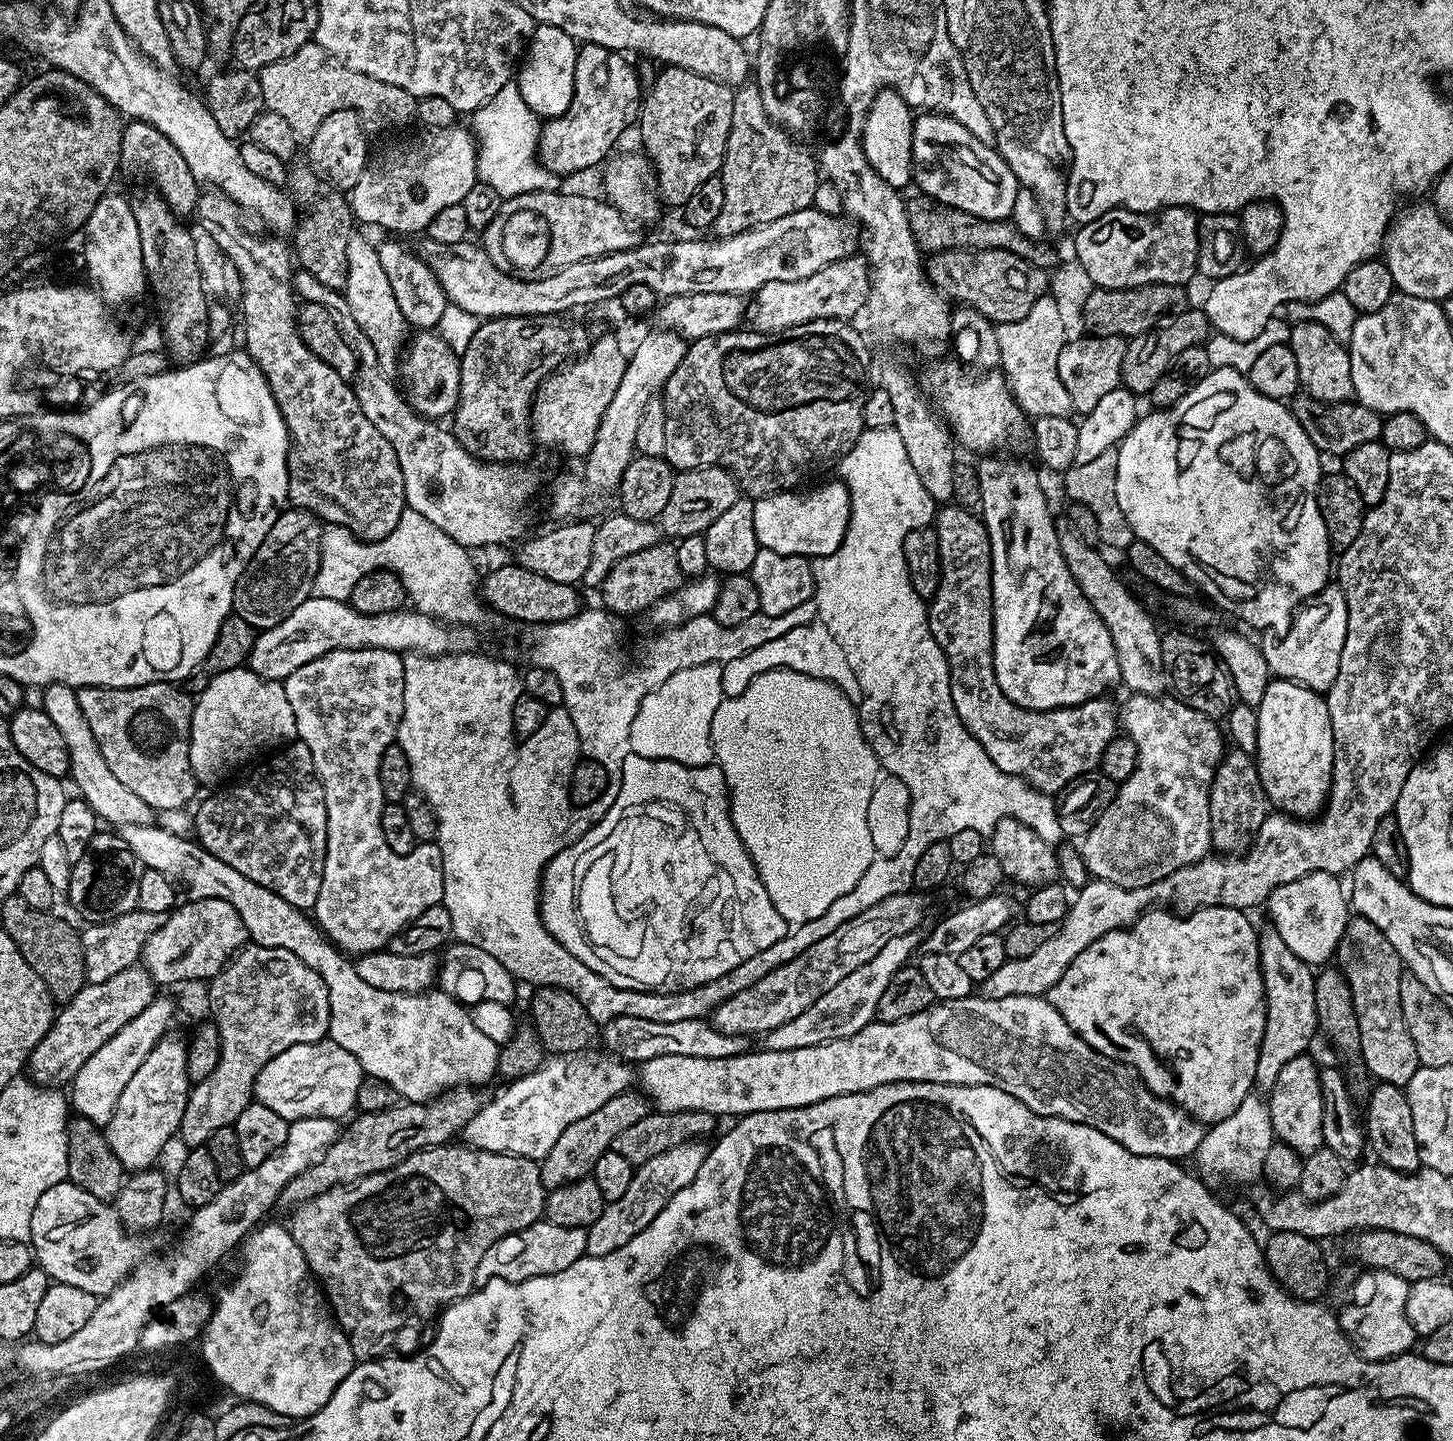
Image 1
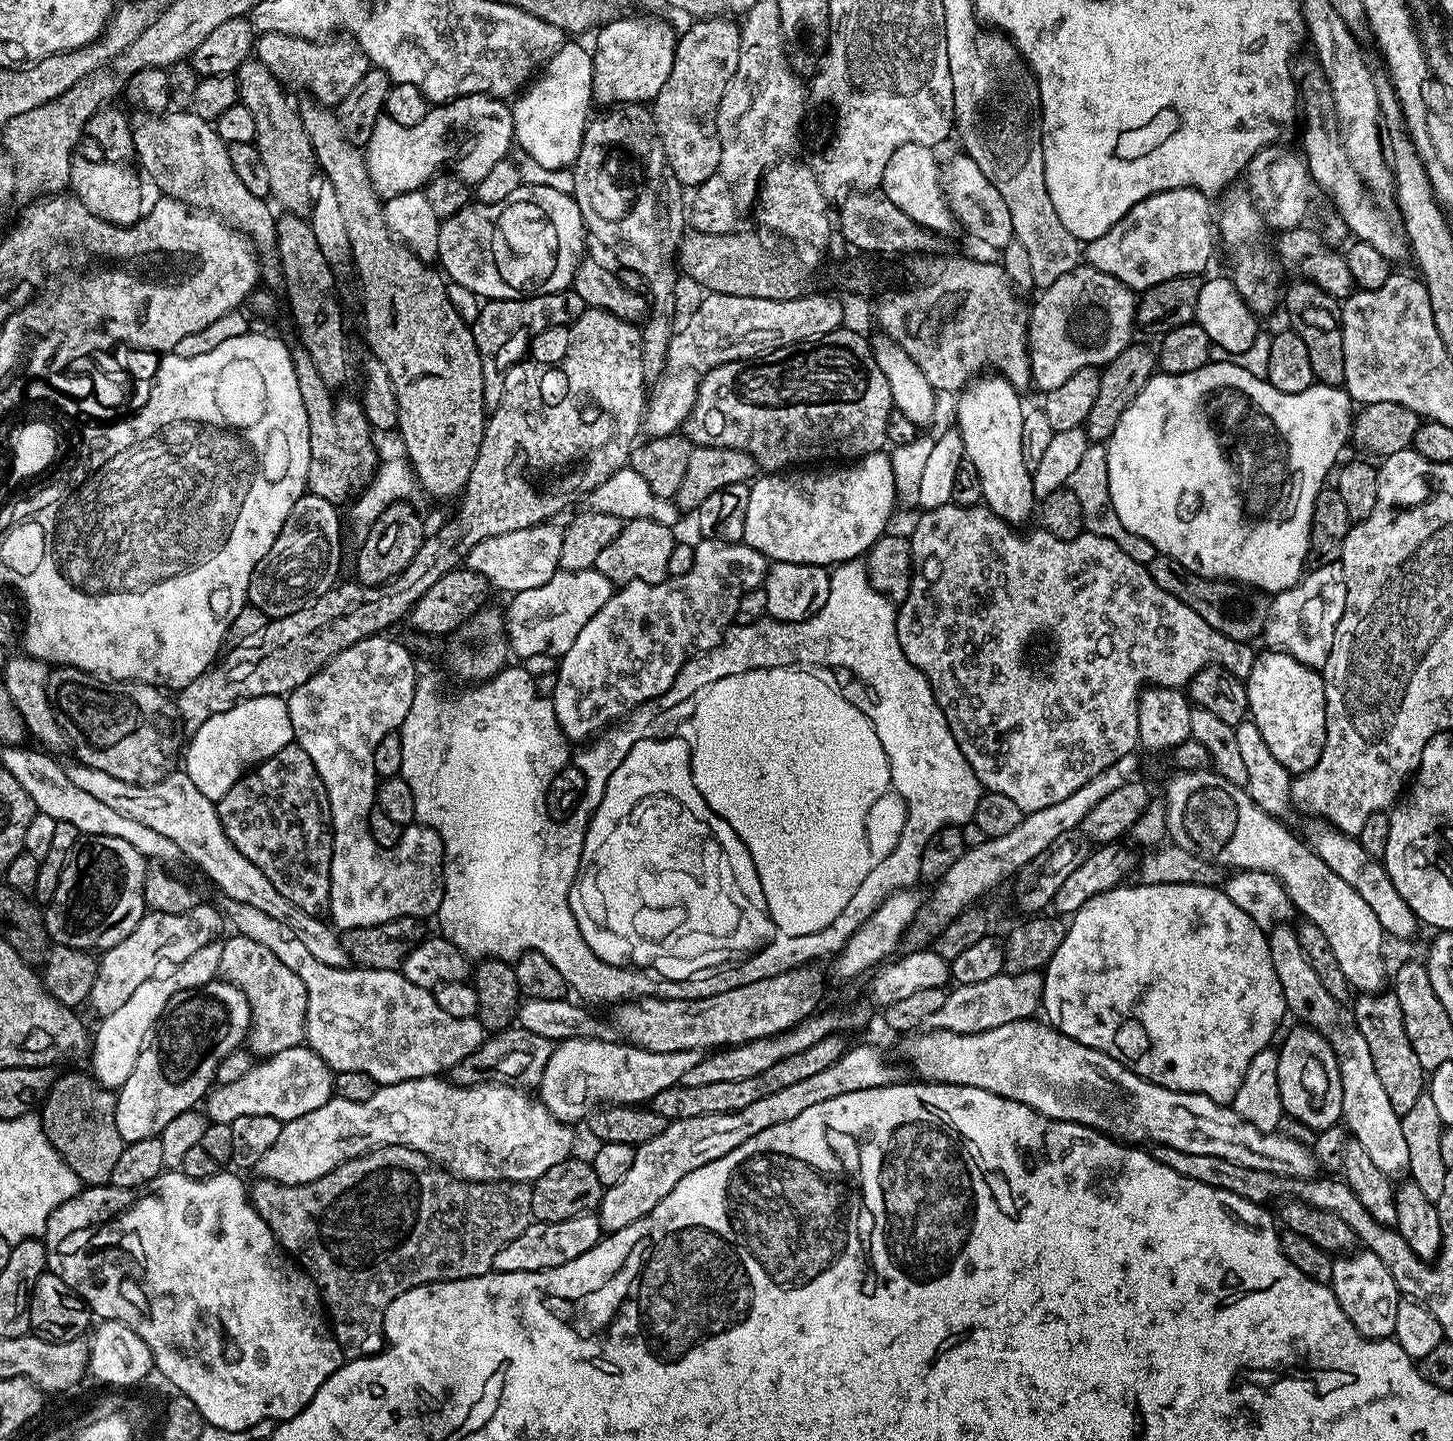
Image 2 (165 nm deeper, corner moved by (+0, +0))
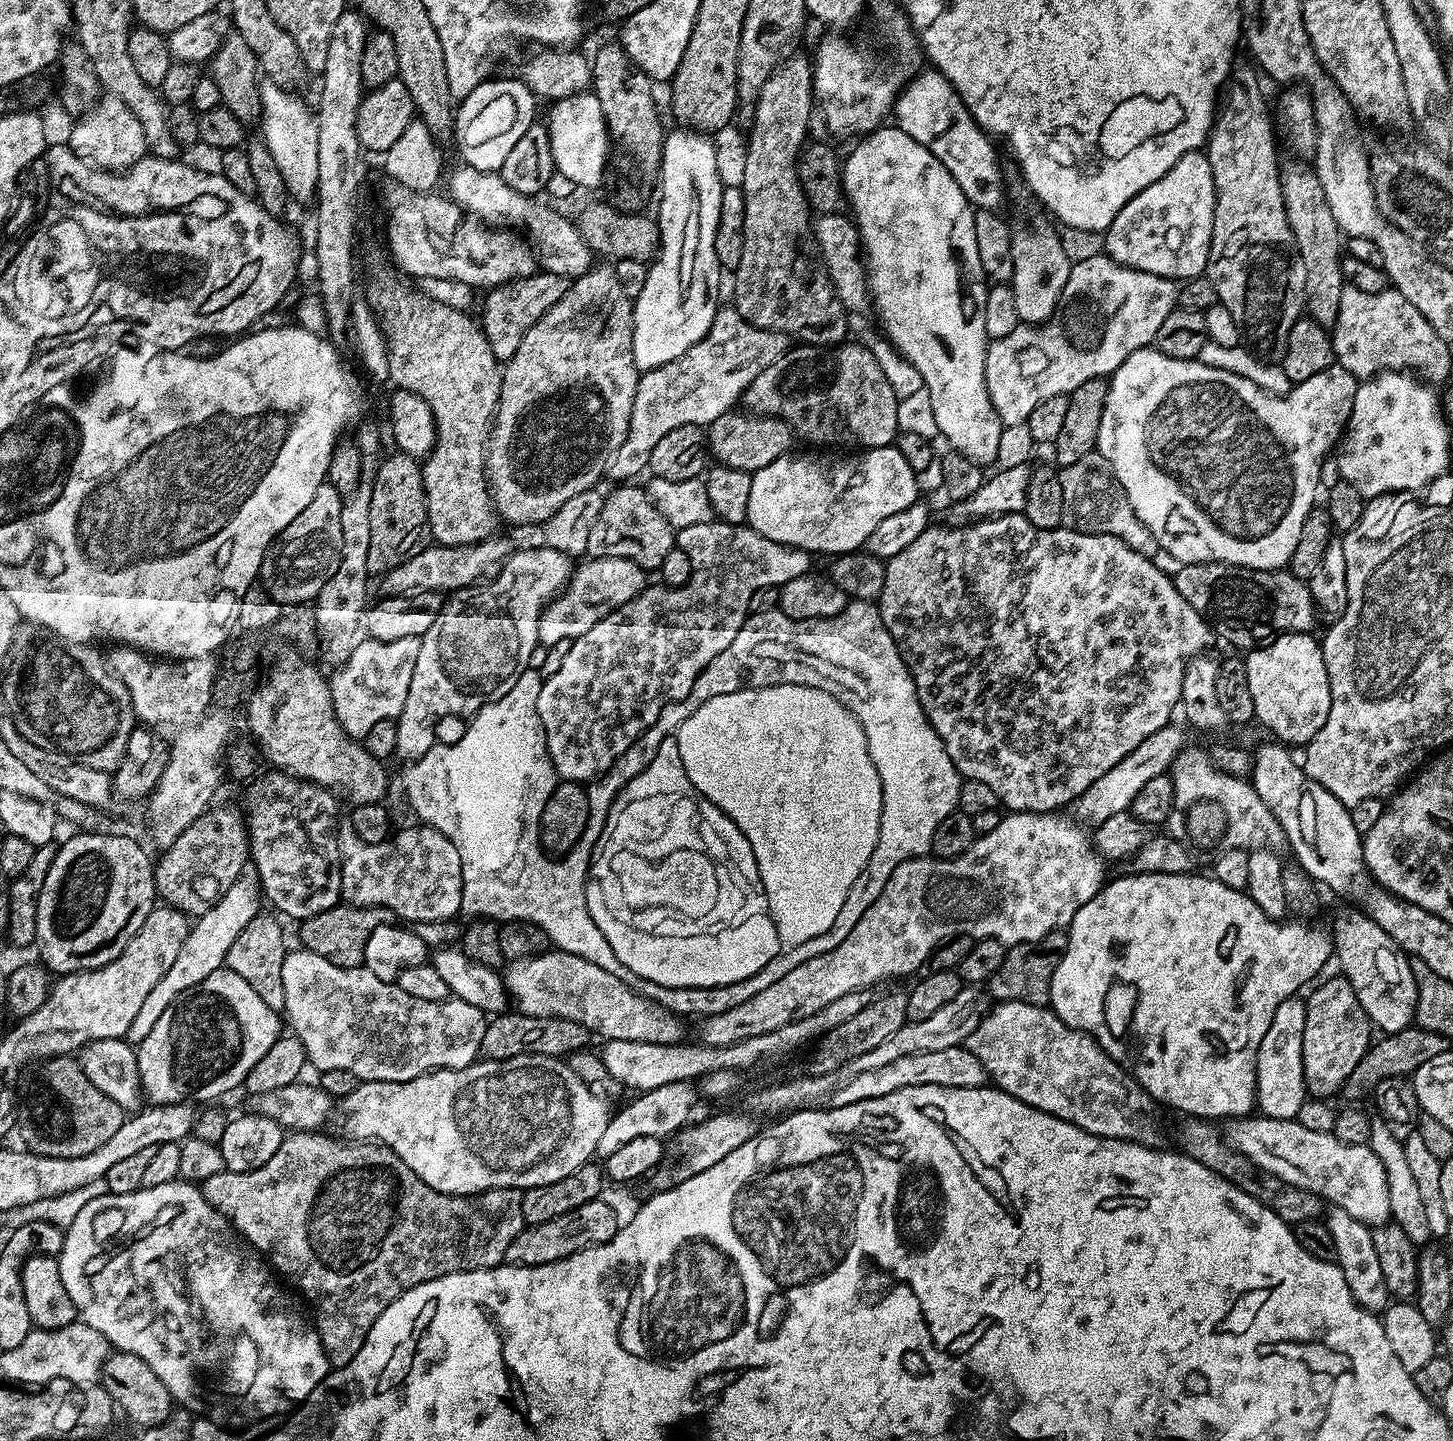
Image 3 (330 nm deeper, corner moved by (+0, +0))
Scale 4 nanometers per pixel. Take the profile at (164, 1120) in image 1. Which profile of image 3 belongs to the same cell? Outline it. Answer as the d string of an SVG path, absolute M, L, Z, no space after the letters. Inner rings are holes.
M226 966L214 970L210 978L202 978L198 986L186 990L166 1010L162 1010L162 1018L154 1022L154 1030L146 1034L144 1041L136 1048L136 1061L140 1086L145 1097L148 1096L153 1105L179 1104L189 1099L188 1095L196 1088L196 1096L200 1102L216 1102L219 1096L239 1089L243 1085L246 1074L274 1046L274 1042L282 1034L281 1017L254 990L250 990L250 982L238 978Z

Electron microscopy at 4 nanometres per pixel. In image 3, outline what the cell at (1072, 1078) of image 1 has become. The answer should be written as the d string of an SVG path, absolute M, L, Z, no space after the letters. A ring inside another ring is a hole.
M1259 1114L1229 1119L1222 1131L1228 1143L1246 1154L1250 1162L1258 1162L1262 1170L1278 1174L1278 1178L1290 1182L1290 1186L1310 1190L1331 1207L1346 1210L1346 1214L1363 1224L1383 1226L1389 1223L1392 1211L1386 1170L1382 1170L1382 1162L1378 1162L1378 1156L1368 1144L1346 1146L1346 1142L1338 1142L1330 1132L1306 1130L1306 1126L1296 1120L1279 1120Z

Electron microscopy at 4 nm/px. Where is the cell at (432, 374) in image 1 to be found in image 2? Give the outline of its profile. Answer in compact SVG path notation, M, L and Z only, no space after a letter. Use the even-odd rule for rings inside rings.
M315 102L307 103L299 105L300 117L304 123L304 129L310 134L312 149L316 154L316 163L319 171L322 173L323 179L328 180L330 186L334 186L334 195L338 197L338 207L342 214L342 223L346 226L346 238L350 242L350 250L352 251L350 264L351 267L356 267L356 276L360 279L361 290L364 291L364 336L368 339L367 351L371 355L376 356L378 362L382 362L382 366L386 366L386 374L390 374L390 382L394 386L394 394L396 395L396 402L398 404L398 422L396 423L396 428L398 429L398 433L400 432L401 442L404 443L403 455L406 457L408 464L411 465L411 470L418 484L421 484L430 495L457 497L468 484L470 470L474 466L474 462L478 458L478 450L482 446L484 425L486 423L484 391L482 390L482 358L478 354L478 346L474 342L474 334L468 323L458 314L458 310L454 310L454 306L448 297L445 277L435 267L432 269L432 266L429 266L425 261L419 260L407 246L400 243L392 235L392 231L386 226L384 201L380 199L380 195L376 193L370 180L370 170L368 169L365 153L344 137L343 128L340 125L337 113L331 107L323 104Z

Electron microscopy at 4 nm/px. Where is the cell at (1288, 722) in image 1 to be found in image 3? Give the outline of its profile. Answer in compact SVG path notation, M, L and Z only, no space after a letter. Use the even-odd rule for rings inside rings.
M1281 632L1263 646L1251 649L1244 660L1256 720L1264 723L1276 735L1273 737L1285 746L1307 746L1314 734L1326 726L1330 714L1330 682L1324 649L1321 641L1314 637L1307 632Z

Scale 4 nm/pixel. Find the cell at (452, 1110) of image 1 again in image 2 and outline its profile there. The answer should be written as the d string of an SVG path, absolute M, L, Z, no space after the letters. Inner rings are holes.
M509 1026L501 1032L489 1035L462 1062L450 1070L450 1079L454 1084L470 1088L473 1084L511 1084L532 1090L542 1082L546 1062L550 1062L553 1041L542 1038L542 1034L530 1034L530 1030L519 1026Z

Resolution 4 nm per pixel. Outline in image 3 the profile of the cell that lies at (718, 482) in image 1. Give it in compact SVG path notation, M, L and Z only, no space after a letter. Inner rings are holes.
M733 410L722 414L722 418L714 418L714 422L707 425L706 428L706 447L711 459L717 465L733 468L734 470L742 470L743 472L753 473L762 470L762 466L770 466L770 462L774 462L774 458L785 455L791 449L788 447L791 446L792 440L794 441L793 430L785 420L780 420L777 416L745 414L740 410Z

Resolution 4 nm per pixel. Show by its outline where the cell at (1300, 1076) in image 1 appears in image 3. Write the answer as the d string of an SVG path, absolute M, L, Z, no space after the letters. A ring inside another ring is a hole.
M1343 975L1321 979L1306 996L1306 1028L1302 1030L1302 1066L1304 1084L1316 1098L1332 1098L1343 1089L1346 1078L1358 1066L1374 1040L1374 1029L1368 1020L1358 994ZM1324 980L1324 981L1323 981ZM1321 983L1321 984L1320 984ZM1320 984L1320 985L1319 985ZM1317 987L1317 988L1316 988ZM1316 988L1316 989L1315 989ZM1373 1035L1373 1036L1372 1036Z

